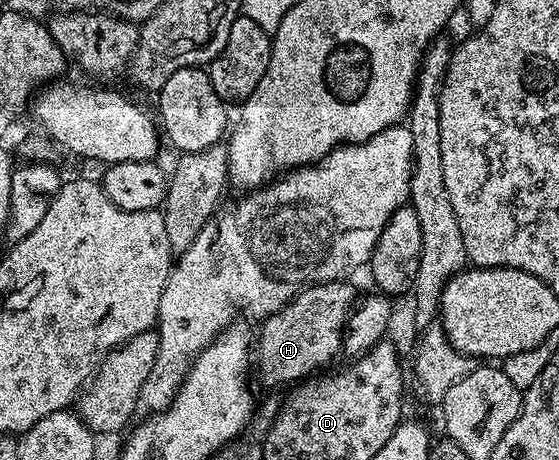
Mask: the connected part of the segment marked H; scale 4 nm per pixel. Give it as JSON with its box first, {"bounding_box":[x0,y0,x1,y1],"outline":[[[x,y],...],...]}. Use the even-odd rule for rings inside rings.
{"bounding_box":[256,280,356,385],"outline":[[[349,280],[321,281],[318,285],[307,285],[301,289],[287,305],[269,314],[261,322],[262,330],[256,333],[256,373],[266,385],[286,385],[296,383],[313,374],[317,365],[330,360],[343,346],[344,326],[356,305],[354,289]]]}

